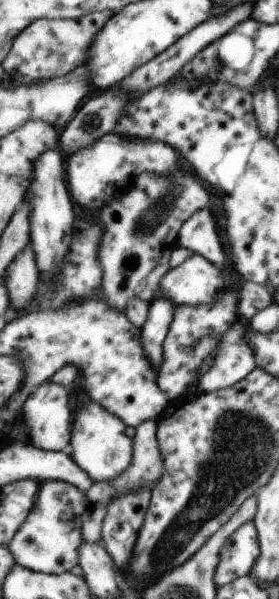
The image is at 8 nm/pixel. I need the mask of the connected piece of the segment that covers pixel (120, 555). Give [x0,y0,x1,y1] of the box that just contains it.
[101,490,151,568]

